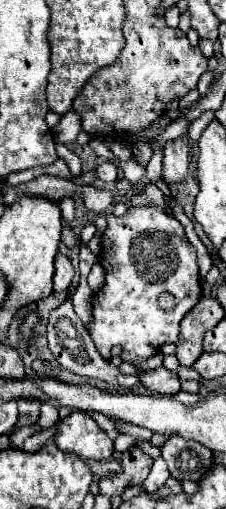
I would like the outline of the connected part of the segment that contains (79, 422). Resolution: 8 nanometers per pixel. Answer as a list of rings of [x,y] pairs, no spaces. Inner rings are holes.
[[[70,413],[54,433],[54,443],[60,451],[76,453],[88,459],[110,459],[114,453],[112,439],[86,413]]]

